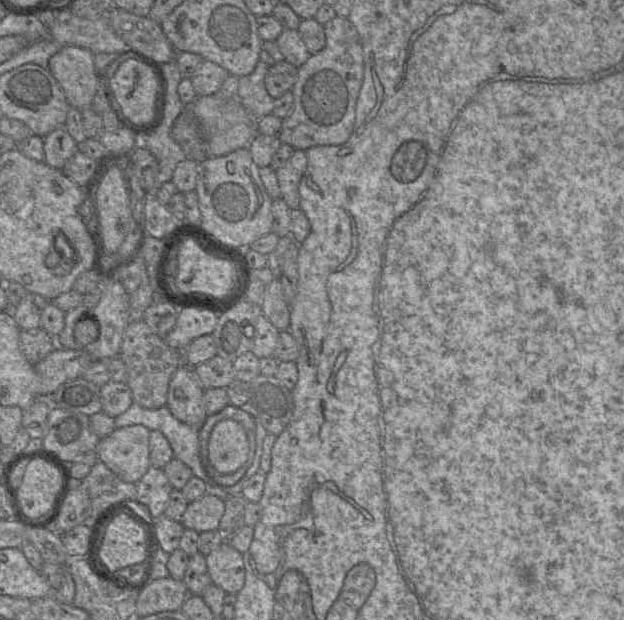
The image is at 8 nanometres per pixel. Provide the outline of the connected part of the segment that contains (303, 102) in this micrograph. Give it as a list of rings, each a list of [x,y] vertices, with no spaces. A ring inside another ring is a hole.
[[[336,16],[324,25],[326,43],[318,53],[311,54],[307,61],[298,68],[298,78],[291,88],[293,108],[290,114],[282,119],[278,138],[282,143],[294,149],[307,150],[310,147],[322,145],[340,145],[351,136],[356,115],[357,101],[360,94],[364,57],[361,42],[355,26],[348,17]]]

